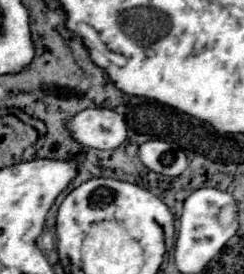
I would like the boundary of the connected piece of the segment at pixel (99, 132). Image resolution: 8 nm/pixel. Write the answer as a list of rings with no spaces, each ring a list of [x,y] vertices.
[[[83,109],[67,121],[73,141],[93,149],[115,149],[127,139],[125,119],[113,109]]]

